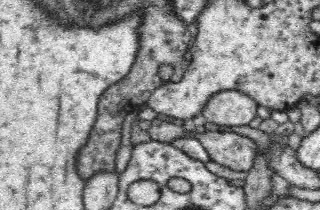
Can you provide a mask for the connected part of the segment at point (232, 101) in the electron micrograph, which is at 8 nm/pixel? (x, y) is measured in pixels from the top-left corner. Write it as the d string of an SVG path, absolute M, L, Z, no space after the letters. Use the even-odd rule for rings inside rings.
M226 89L210 96L201 113L208 122L226 126L247 125L256 116L257 102L250 95Z

